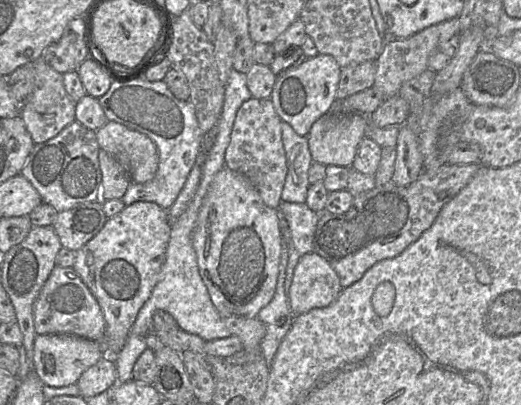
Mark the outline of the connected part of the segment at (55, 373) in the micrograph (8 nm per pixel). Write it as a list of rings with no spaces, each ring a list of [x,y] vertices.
[[[71,334],[37,335],[34,340],[34,369],[45,386],[64,387],[75,384],[79,377],[105,354],[96,341]]]

